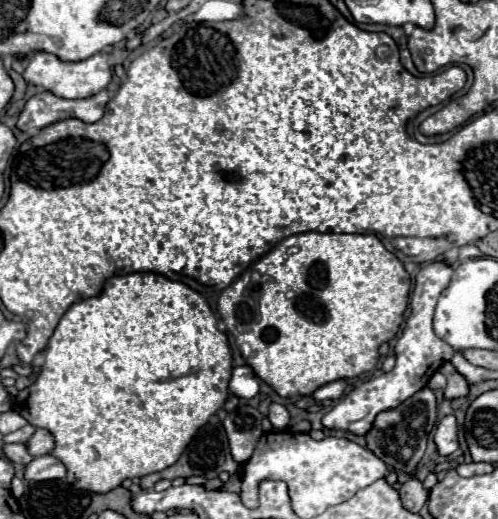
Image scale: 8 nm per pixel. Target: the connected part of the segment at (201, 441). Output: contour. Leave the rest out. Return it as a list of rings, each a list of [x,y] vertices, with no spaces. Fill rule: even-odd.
[[[206,425],[196,433],[190,441],[182,457],[168,469],[144,475],[140,479],[140,487],[150,489],[160,479],[176,479],[176,477],[192,477],[192,475],[210,475],[216,469],[222,469],[228,451],[228,441],[222,425]]]

